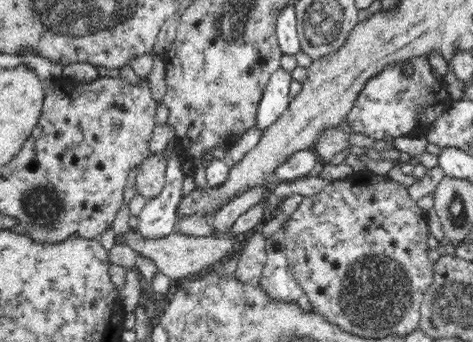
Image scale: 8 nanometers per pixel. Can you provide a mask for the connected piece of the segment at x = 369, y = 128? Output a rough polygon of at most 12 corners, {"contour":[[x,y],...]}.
{"contour":[[428,60],[366,83],[347,117],[376,141],[430,127],[450,107]]}

